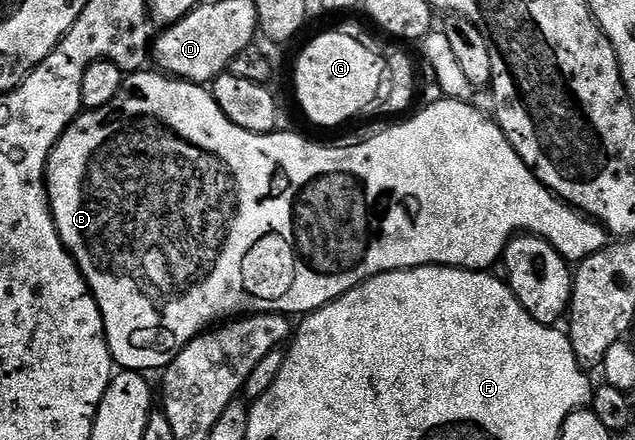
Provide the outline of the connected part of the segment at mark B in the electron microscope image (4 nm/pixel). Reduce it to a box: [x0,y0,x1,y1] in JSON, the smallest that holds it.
[46,70,610,374]

